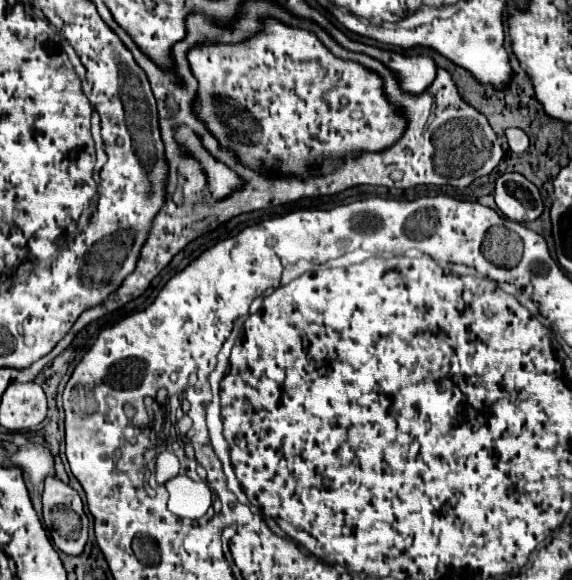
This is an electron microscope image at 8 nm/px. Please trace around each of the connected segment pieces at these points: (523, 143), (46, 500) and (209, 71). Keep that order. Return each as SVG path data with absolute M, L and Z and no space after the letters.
M508 129L506 137L508 137L508 145L510 145L512 153L524 153L530 145L528 135L522 129Z
M56 475L46 477L44 493L42 493L42 505L44 505L44 525L48 527L54 545L68 555L82 553L86 539L88 539L88 517L84 513L84 505L82 505L78 491L74 491L68 483L60 481Z
M276 17L262 19L262 29L256 35L252 35L252 37L240 41L240 43L204 41L204 43L192 47L186 57L190 61L192 75L198 81L198 91L196 91L196 97L194 97L194 103L192 103L194 115L200 121L206 123L208 131L218 139L222 149L232 149L244 167L248 167L248 169L252 169L256 173L264 173L270 179L276 179L276 177L278 179L310 179L310 177L316 177L316 175L322 175L322 173L334 173L348 159L360 157L362 153L386 151L386 147L392 147L392 143L396 143L396 139L400 139L400 135L404 133L404 127L408 125L408 119L402 113L402 109L388 101L388 97L384 93L384 81L376 71L366 69L364 65L360 65L356 61L338 59L336 55L332 55L326 49L326 45L316 37L314 31L292 27L292 25L288 25L288 23L284 23L284 21L276 19Z

